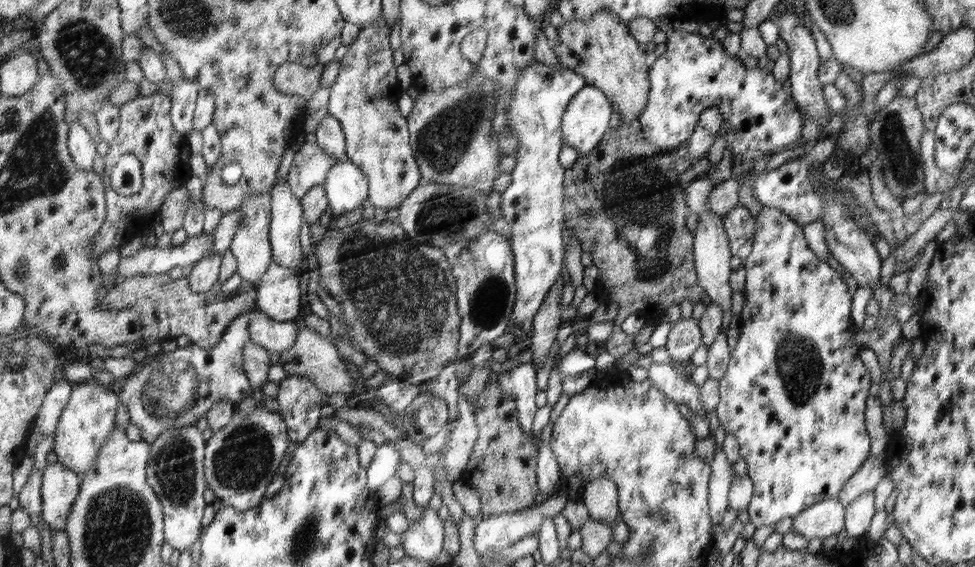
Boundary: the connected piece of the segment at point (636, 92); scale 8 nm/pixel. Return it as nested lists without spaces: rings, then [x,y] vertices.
[[[600,9],[588,19],[564,21],[557,28],[556,36],[558,38],[551,42],[551,47],[560,65],[575,69],[584,76],[588,85],[595,85],[611,97],[612,107],[618,112],[620,122],[630,123],[632,119],[640,118],[650,98],[648,75],[651,58],[616,13]]]

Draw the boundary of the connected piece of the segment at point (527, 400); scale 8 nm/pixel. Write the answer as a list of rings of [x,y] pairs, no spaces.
[[[532,362],[519,364],[508,372],[498,376],[498,384],[511,396],[515,397],[516,409],[519,414],[519,424],[524,432],[531,436],[532,424],[536,424],[536,412],[540,412],[540,372],[534,369]]]

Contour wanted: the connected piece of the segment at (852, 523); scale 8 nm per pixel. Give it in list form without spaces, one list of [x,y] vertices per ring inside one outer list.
[[[874,491],[858,496],[850,506],[845,507],[845,531],[850,538],[866,539],[875,515]]]

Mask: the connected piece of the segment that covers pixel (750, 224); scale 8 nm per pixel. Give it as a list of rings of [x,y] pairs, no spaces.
[[[740,204],[723,216],[723,226],[730,240],[730,252],[739,256],[744,263],[752,250],[756,218]]]

